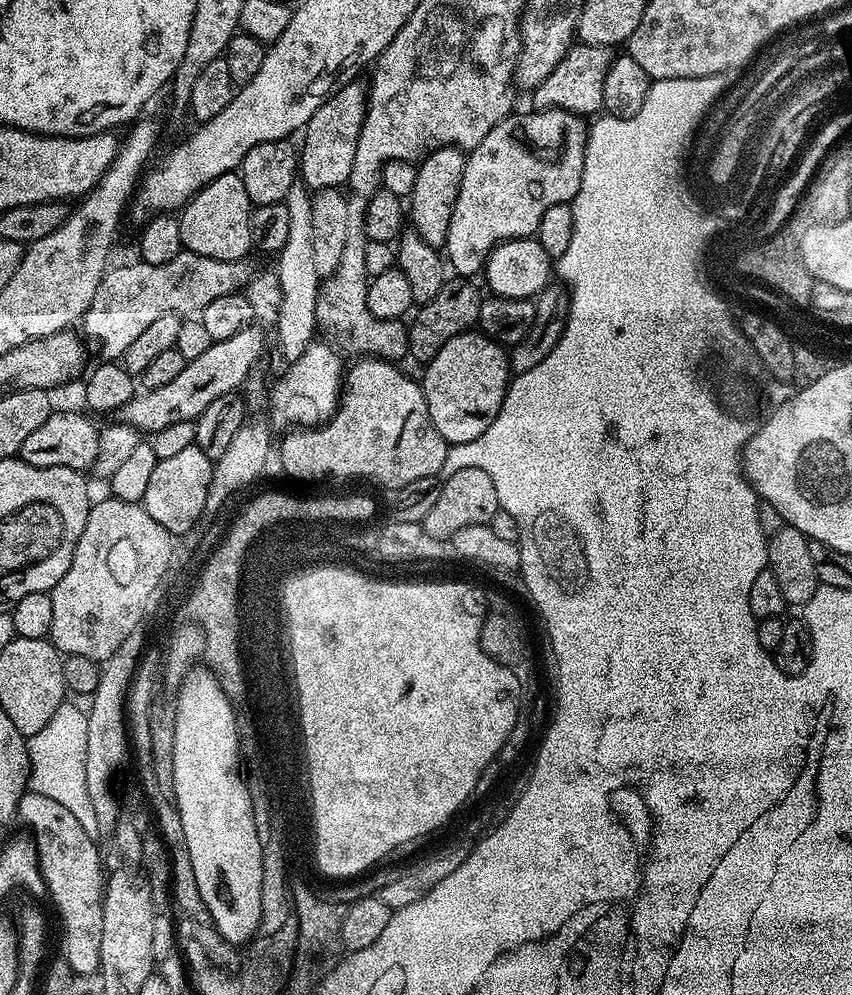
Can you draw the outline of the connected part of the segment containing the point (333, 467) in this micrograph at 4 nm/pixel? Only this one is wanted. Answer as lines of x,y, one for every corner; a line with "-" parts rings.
360,358
355,361
352,369
345,371
342,376
342,391
340,403
336,405
336,412
326,423
314,428
300,428
287,433
288,437
280,444
280,464
288,476
296,480
320,480
323,476
365,476
368,480
377,480
384,488
399,490
410,486
410,482
418,482
418,478
439,477
442,470
442,462
446,462
446,454
449,450
449,443
438,434
434,422
430,418
430,410
426,406
424,390
419,379
411,380
406,373
391,360
378,360
375,358

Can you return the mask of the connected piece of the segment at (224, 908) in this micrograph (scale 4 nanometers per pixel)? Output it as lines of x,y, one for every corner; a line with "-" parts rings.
189,671
175,693
176,720
176,780
171,795
182,818
186,850
194,870
194,879
209,910
210,923
226,943
241,946
260,932
262,918
263,852
255,833
254,817
248,816
248,796
236,780
236,732
232,732
232,712
224,704
224,696
216,692
212,676

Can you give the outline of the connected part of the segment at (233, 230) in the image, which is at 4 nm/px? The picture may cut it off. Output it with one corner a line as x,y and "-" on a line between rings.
227,172
214,182
204,184
198,189
184,205
179,213
180,233
182,245
187,251
194,254
202,254
206,258
215,260
243,260
253,251
252,239
250,238
250,218
252,217
253,203
246,194
246,186
242,178
236,172

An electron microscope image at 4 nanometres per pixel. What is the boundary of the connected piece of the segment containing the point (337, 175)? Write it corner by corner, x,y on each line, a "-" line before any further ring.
353,82
336,89
328,101
308,119
302,129
304,145
298,148
298,176
309,190
340,188
347,185
350,170
354,167
354,150
358,150
358,134
368,109
368,90
360,82

